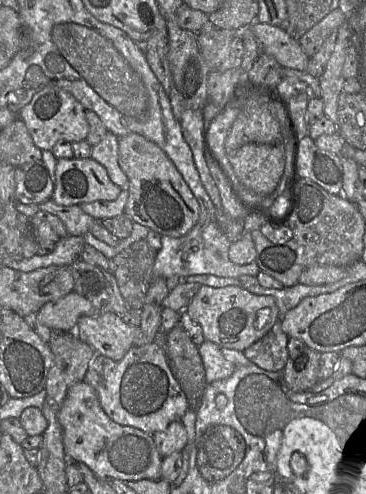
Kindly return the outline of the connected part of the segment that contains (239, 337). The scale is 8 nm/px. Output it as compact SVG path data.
M201 285L185 311L194 322L201 326L206 341L211 341L220 348L234 349L242 352L264 337L279 320L279 309L272 296L255 295L238 286L214 288Z

